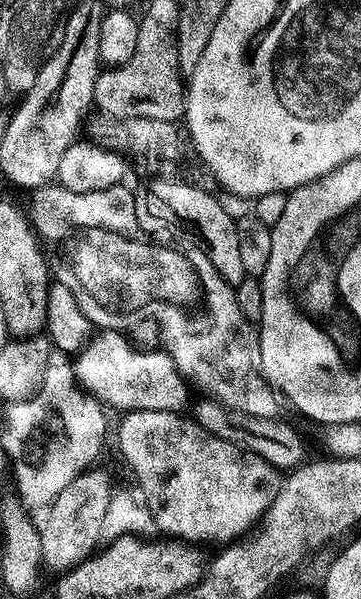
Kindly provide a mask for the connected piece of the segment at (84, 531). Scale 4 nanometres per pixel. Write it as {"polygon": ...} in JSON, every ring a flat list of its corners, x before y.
{"polygon":[[87,468,76,475,59,494,48,503,46,519,38,526,40,548,42,549,41,565,50,570,65,572,90,557,99,543,99,523,102,523,104,512,108,509,112,486,110,478,102,470]]}

